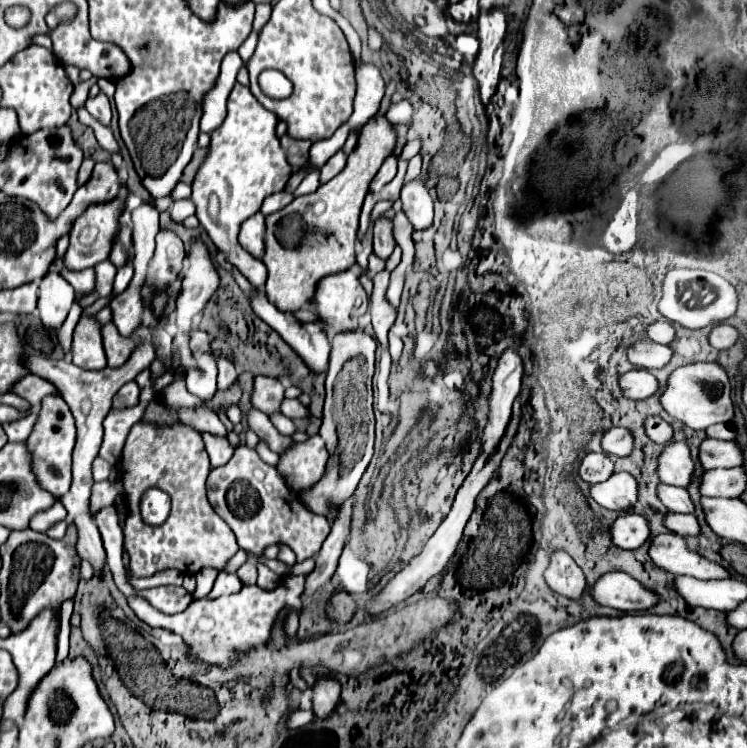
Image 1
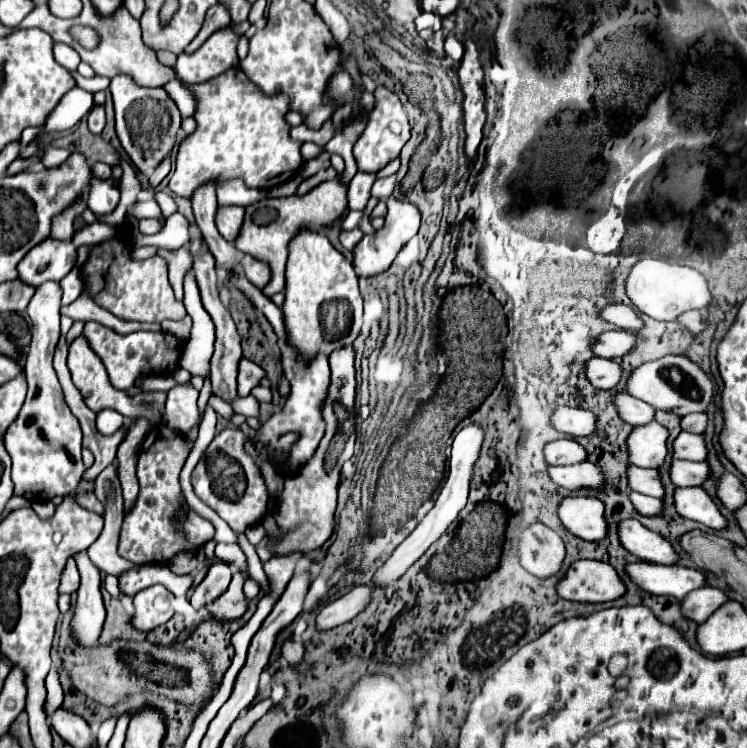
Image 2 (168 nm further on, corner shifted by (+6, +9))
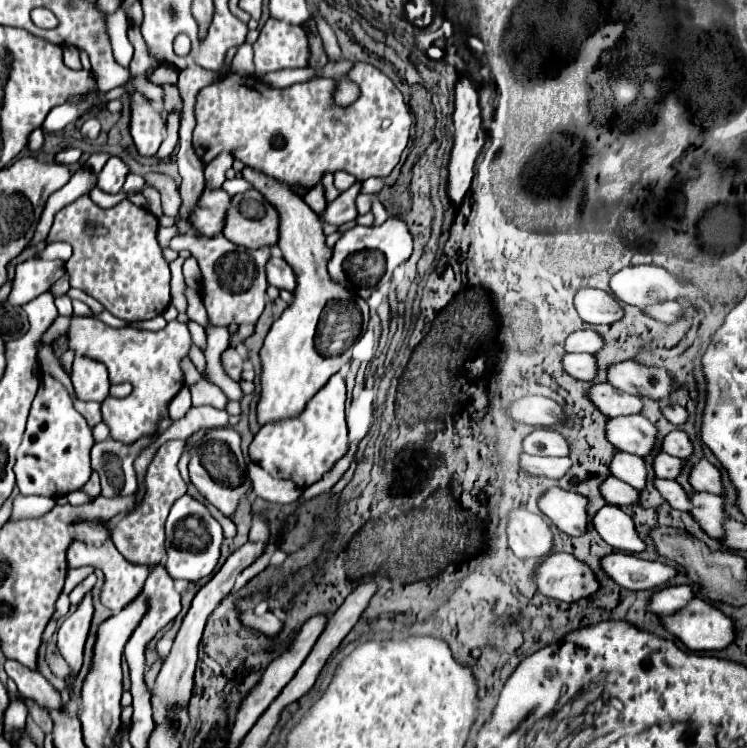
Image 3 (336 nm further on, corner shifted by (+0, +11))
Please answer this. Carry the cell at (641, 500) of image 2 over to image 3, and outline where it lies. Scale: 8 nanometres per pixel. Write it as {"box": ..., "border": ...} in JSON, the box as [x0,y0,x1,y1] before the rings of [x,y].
{"box":[601,476,639,506],"border":[[[607,476],[601,486],[601,496],[607,504],[613,506],[627,506],[627,504],[635,504],[639,500],[639,492],[635,488],[629,488],[629,484],[617,480],[615,476]]]}

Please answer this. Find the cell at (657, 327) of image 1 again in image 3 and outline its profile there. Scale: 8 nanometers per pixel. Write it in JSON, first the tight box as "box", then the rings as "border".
{"box":[573,288,621,324],"border":[[[579,288],[575,298],[573,298],[575,310],[587,324],[611,324],[621,316],[621,308],[617,300],[597,288]]]}

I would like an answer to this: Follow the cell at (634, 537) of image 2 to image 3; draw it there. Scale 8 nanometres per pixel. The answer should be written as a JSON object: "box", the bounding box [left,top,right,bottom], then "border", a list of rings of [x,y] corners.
{"box":[591,506,645,552],"border":[[[603,506],[593,516],[591,526],[615,550],[621,550],[621,552],[641,552],[641,550],[645,550],[645,542],[639,538],[631,516],[627,516],[617,506]]]}

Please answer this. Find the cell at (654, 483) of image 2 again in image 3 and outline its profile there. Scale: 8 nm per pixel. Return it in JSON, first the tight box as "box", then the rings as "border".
{"box":[609,452,647,490],"border":[[[617,452],[613,458],[611,458],[611,464],[609,464],[609,472],[627,482],[629,486],[641,490],[645,488],[645,482],[647,482],[647,468],[645,468],[645,462],[643,458],[639,456],[633,456],[629,452]]]}

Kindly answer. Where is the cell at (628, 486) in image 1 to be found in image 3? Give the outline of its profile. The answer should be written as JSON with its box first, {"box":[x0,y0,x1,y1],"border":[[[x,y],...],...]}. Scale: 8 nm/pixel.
{"box":[519,454,571,480],"border":[[[521,454],[519,456],[519,466],[523,472],[531,476],[547,476],[559,480],[571,466],[569,458],[545,458],[545,456],[531,456],[531,454]]]}

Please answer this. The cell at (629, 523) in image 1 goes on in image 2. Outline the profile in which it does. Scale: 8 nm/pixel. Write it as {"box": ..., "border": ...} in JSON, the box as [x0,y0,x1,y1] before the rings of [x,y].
{"box":[559,498,611,540],"border":[[[565,498],[559,506],[559,518],[569,532],[583,540],[603,540],[611,528],[599,498]]]}

